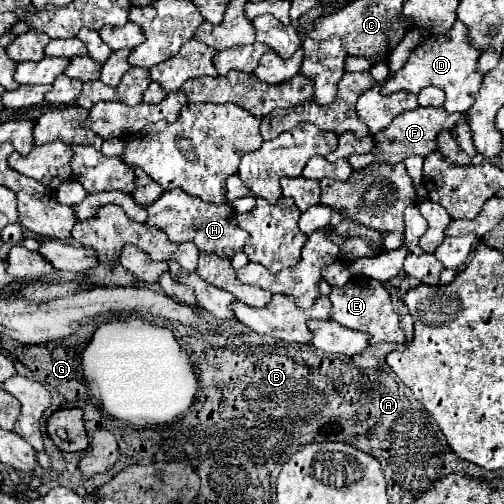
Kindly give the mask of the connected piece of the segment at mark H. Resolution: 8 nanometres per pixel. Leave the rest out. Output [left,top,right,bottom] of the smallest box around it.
[146,189,248,259]

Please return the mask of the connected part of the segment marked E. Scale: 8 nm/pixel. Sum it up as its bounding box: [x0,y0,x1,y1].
[328,277,404,343]

